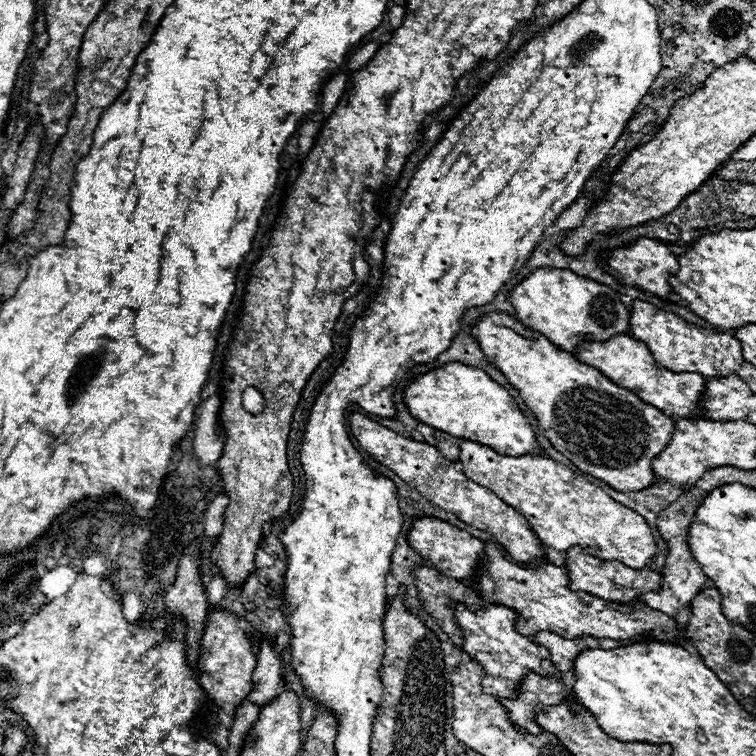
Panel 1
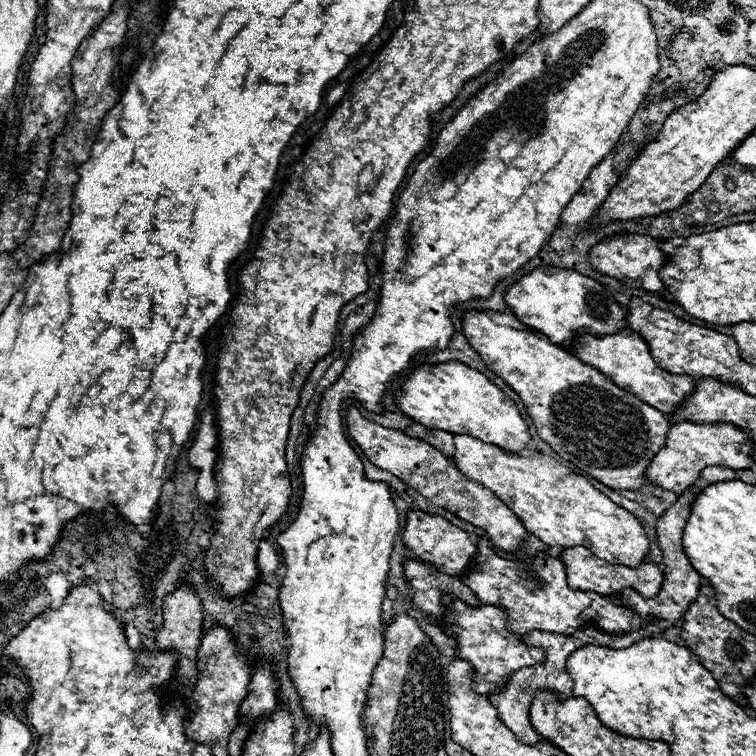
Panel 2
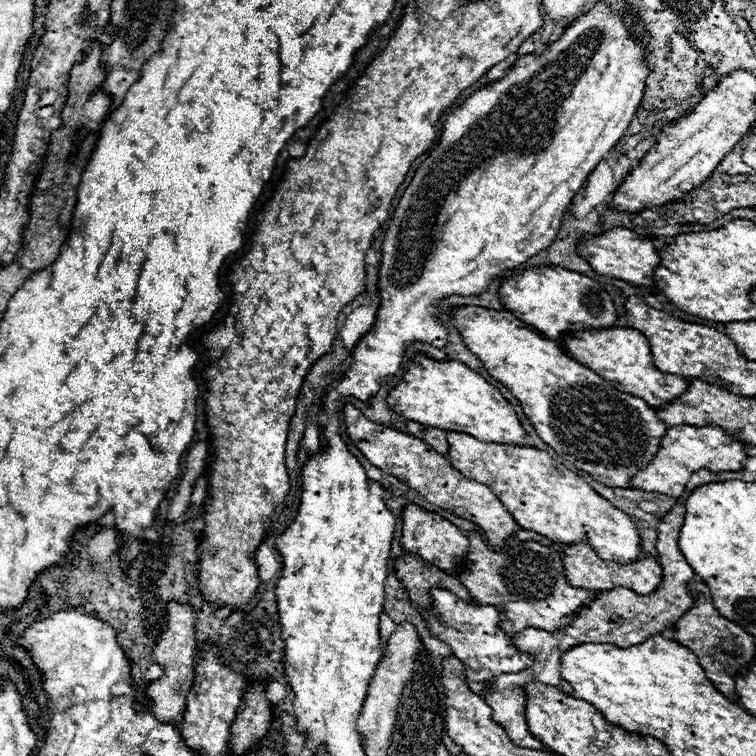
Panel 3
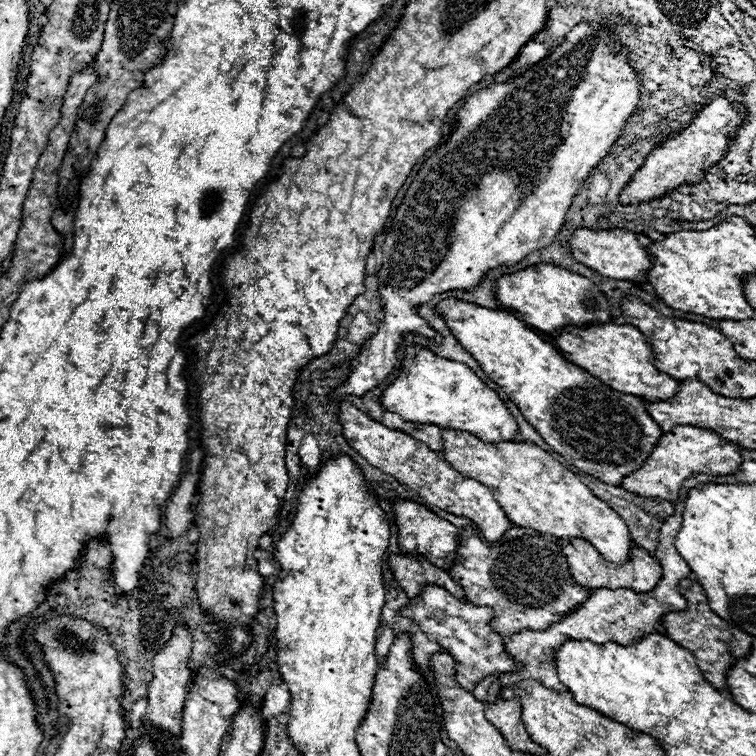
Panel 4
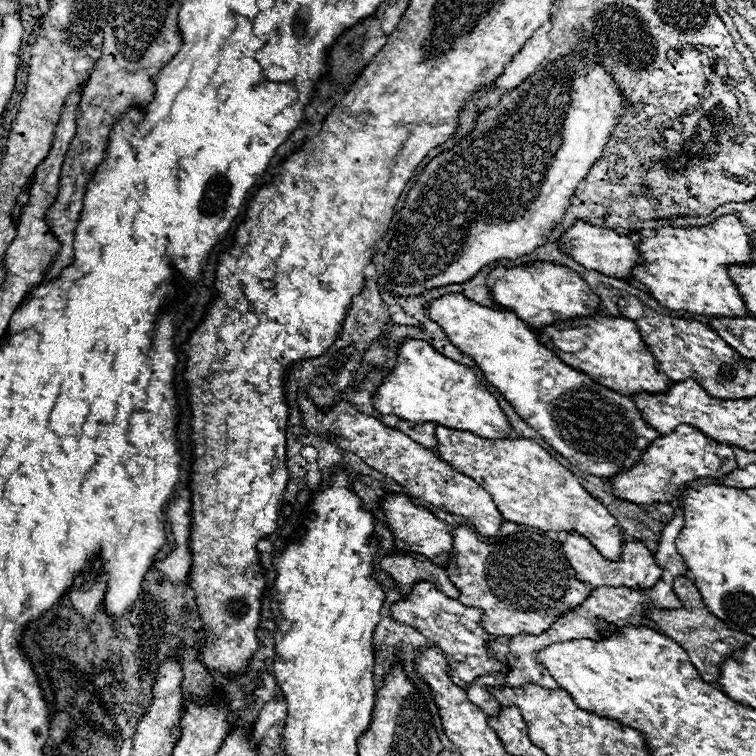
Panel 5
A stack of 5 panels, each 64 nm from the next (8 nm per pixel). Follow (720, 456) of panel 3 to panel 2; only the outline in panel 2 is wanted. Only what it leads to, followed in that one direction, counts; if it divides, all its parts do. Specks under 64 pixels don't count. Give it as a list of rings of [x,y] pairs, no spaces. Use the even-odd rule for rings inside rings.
[[[680,422],[670,428],[664,448],[654,456],[654,460],[646,468],[644,476],[646,476],[648,484],[654,484],[668,492],[682,494],[706,466],[716,464],[722,468],[750,468],[752,466],[752,446],[754,446],[754,442],[748,438],[748,432],[740,430],[732,424]]]

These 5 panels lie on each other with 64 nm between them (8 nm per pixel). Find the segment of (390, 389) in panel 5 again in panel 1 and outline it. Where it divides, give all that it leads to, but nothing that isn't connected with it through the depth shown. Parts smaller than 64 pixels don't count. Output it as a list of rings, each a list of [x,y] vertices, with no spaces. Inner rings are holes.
[[[450,362],[442,368],[418,374],[404,388],[402,402],[416,420],[428,424],[430,428],[440,428],[456,438],[470,438],[480,444],[488,444],[490,448],[496,448],[500,454],[508,456],[542,454],[532,426],[520,412],[516,400],[478,368]]]

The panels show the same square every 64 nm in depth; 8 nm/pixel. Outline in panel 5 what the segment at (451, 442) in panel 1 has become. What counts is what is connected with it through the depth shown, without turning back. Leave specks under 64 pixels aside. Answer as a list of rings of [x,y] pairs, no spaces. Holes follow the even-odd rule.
[[[400,420],[396,424],[396,428],[400,432],[404,432],[406,436],[410,436],[412,440],[416,440],[418,444],[434,450],[436,448],[436,438],[434,438],[434,424],[414,424],[408,420]]]

